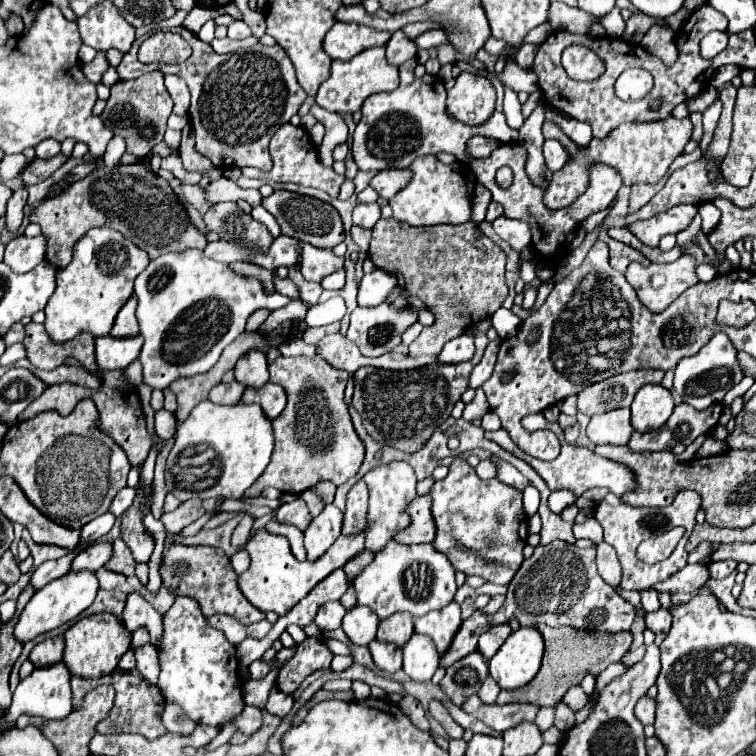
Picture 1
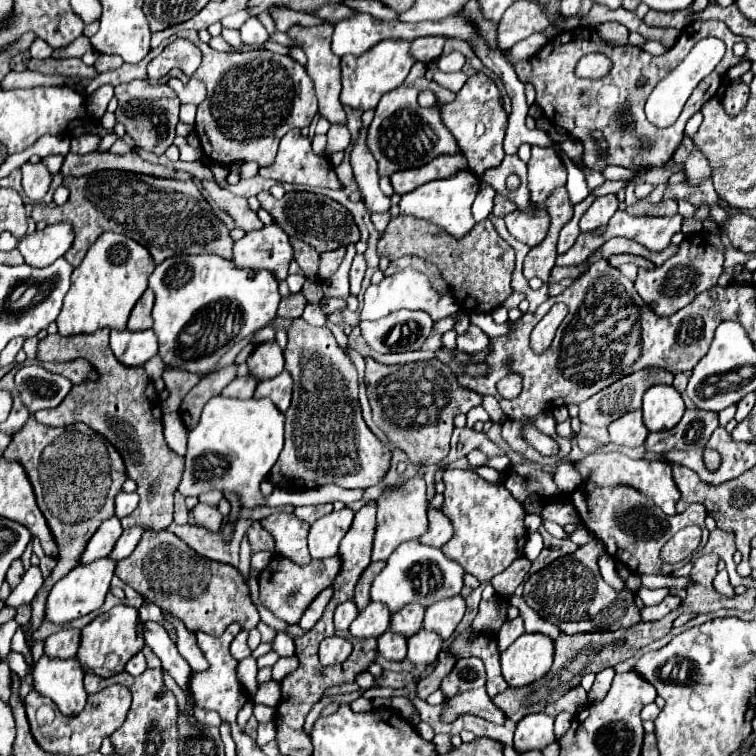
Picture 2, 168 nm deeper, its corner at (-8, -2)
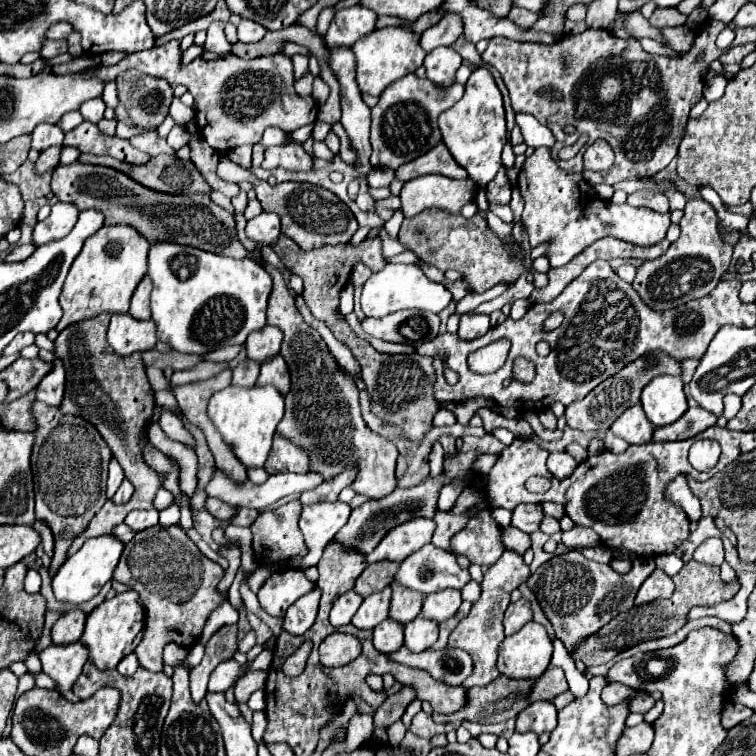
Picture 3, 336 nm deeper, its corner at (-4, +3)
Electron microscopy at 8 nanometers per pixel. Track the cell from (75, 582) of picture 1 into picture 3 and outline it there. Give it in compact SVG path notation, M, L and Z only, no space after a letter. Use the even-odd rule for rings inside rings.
M110 533L88 539L70 559L64 561L64 565L54 575L52 589L54 589L56 599L68 601L68 603L74 603L74 605L80 605L80 603L92 599L102 589L102 585L106 581L110 581L112 571L118 565L118 559L122 555L122 549L124 549L124 543L120 543L120 539L116 539Z

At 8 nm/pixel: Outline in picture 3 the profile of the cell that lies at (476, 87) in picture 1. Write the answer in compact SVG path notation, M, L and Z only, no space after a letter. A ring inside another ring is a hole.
M478 67L472 71L464 97L448 111L444 111L438 119L440 131L442 131L442 141L456 159L460 167L466 169L468 177L478 185L486 187L488 181L494 179L498 169L502 167L500 163L500 153L502 147L506 145L506 119L504 119L504 105L502 105L502 95L500 89L494 83L494 77L486 67Z

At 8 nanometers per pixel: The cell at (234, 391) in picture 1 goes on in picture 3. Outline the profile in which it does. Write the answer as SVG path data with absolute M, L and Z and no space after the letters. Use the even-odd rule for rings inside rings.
M246 359L246 361L242 361L242 363L234 369L232 385L252 387L252 385L256 385L258 373L260 373L260 363L256 363L256 361L252 361L252 359Z

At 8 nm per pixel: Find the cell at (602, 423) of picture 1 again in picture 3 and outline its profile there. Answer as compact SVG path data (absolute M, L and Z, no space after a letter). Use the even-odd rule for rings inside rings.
M636 403L630 409L626 409L614 423L612 423L612 433L628 441L630 445L642 445L652 441L654 425L648 421L648 417L642 411L642 405Z

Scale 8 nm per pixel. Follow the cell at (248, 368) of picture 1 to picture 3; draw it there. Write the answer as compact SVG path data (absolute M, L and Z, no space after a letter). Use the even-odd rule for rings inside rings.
M266 325L264 329L248 335L244 347L246 347L248 359L264 363L266 359L280 353L280 343L282 343L282 331L278 327Z

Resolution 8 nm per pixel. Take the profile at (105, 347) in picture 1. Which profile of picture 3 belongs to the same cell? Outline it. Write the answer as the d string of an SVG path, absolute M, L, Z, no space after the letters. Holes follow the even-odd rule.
M116 313L110 321L108 341L120 355L148 351L156 345L156 325L152 319L138 321L128 313Z

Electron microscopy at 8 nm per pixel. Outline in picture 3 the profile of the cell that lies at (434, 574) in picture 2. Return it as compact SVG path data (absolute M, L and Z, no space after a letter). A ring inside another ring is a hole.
M432 545L412 553L404 563L400 563L396 573L396 581L414 591L422 591L424 595L448 587L462 589L470 579L468 569L462 569L450 551L440 551Z

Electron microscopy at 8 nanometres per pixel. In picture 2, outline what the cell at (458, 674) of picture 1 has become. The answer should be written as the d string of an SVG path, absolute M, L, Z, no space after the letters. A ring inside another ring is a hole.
M460 658L454 666L454 670L446 676L446 680L442 680L440 690L444 692L444 696L454 698L462 692L480 688L486 684L486 672L484 672L484 664L480 658Z

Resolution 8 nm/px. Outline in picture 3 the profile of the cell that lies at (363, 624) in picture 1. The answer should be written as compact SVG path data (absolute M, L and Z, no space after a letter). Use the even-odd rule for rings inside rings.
M390 587L384 591L372 593L364 599L360 609L356 611L352 625L356 629L374 629L378 623L382 623L388 617L388 605L390 605Z

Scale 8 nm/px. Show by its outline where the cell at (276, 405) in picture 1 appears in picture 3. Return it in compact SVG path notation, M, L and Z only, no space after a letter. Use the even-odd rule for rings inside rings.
M280 353L274 359L268 359L268 363L262 363L258 385L274 385L274 387L278 387L278 391L282 395L288 393L290 373L288 373L288 365Z

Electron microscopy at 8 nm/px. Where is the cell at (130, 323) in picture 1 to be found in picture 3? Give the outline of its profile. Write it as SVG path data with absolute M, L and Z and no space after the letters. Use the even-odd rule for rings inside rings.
M144 275L144 279L138 283L138 287L132 295L132 303L130 303L130 311L128 311L134 319L150 317L150 291L152 291L152 281L148 275Z

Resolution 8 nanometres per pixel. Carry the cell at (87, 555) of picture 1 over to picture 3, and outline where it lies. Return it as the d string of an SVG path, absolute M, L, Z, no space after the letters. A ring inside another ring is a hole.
M138 509L128 513L126 525L130 525L134 531L142 531L148 527L154 527L158 523L158 511L156 509Z

